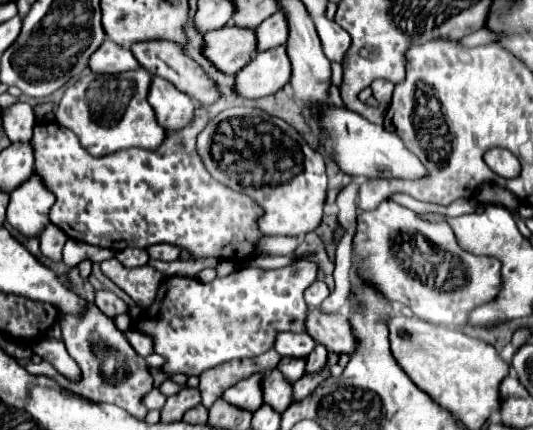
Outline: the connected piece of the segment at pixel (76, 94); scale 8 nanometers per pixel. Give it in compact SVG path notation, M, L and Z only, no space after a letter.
M144 68L122 74L82 76L66 88L66 94L56 110L56 120L72 130L92 156L106 156L124 148L154 150L164 140L164 128L160 128L156 114L146 100L150 80L152 76Z

